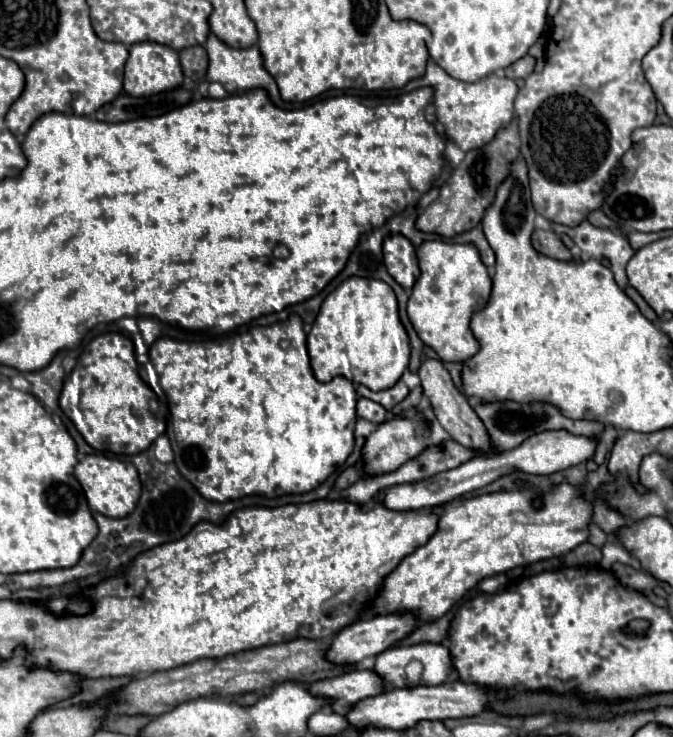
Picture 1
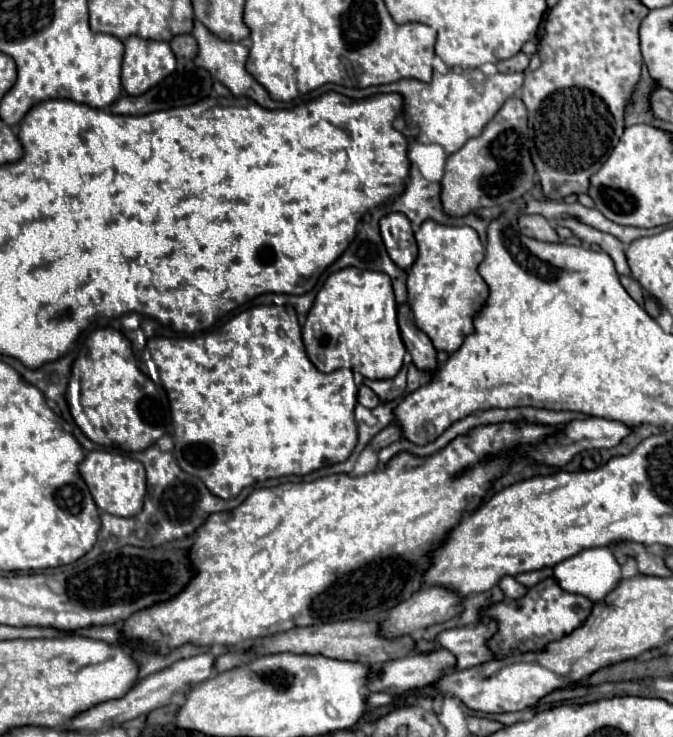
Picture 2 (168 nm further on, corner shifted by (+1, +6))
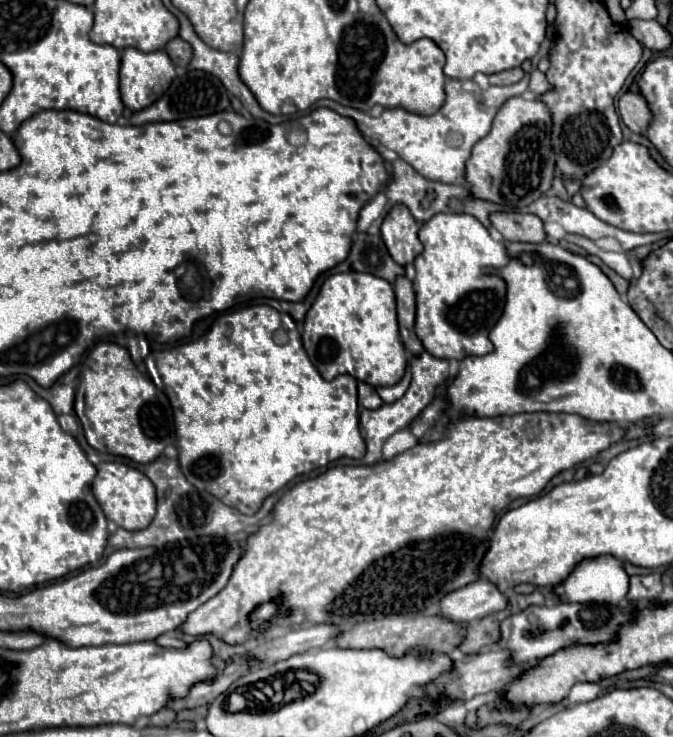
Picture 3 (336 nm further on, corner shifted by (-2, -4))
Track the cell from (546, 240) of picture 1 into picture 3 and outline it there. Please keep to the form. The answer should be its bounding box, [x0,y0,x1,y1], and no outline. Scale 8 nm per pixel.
[490,212,546,242]

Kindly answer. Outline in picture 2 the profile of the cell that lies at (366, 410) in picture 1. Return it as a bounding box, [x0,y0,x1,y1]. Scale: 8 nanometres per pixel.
[357,384,375,408]

